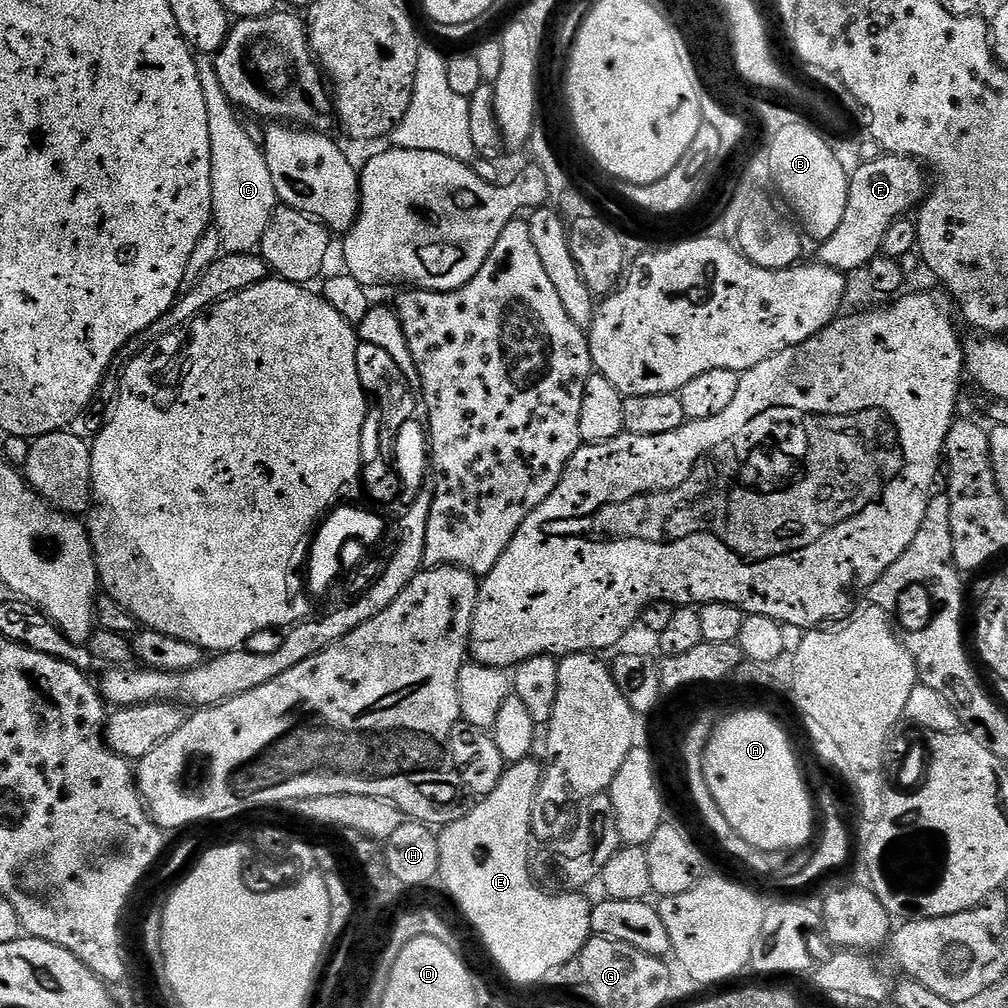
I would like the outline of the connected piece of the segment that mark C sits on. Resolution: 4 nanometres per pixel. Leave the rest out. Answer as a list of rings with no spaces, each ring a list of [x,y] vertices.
[[[205,69],[200,80],[202,98],[206,98],[206,118],[210,126],[214,232],[216,228],[225,253],[255,253],[262,242],[262,234],[266,234],[266,226],[270,226],[270,218],[278,207],[274,178],[270,178],[270,166],[266,166],[263,147],[254,145],[251,141],[245,121],[240,121],[241,113],[237,105],[232,103],[226,90],[222,90],[222,82],[218,82],[215,69]]]

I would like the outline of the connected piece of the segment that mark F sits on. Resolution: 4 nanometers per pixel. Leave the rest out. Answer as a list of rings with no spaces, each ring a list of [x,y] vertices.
[[[880,154],[877,160],[870,159],[861,164],[848,182],[848,201],[846,214],[842,214],[842,222],[838,230],[830,234],[819,245],[819,263],[845,274],[867,269],[873,259],[878,256],[882,246],[882,238],[886,230],[895,220],[907,217],[908,212],[917,207],[926,195],[924,176],[921,165],[915,159],[906,156]]]

